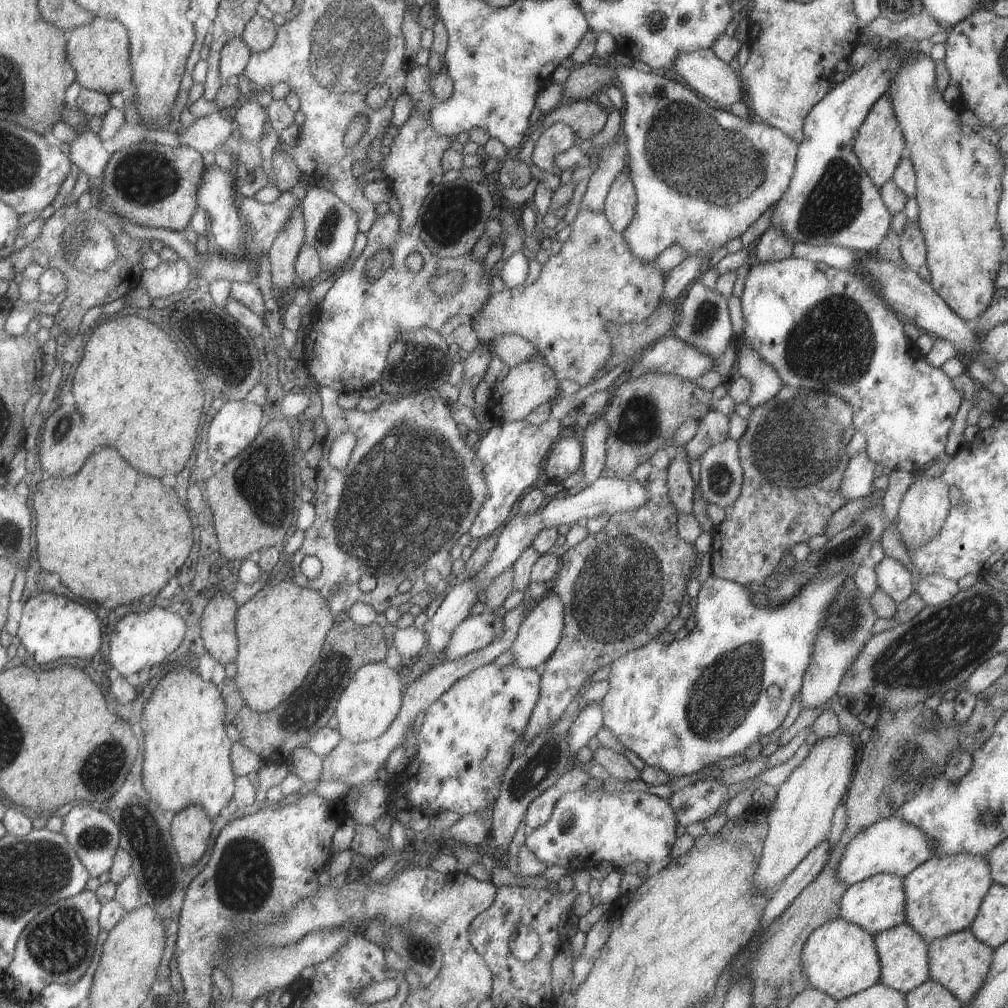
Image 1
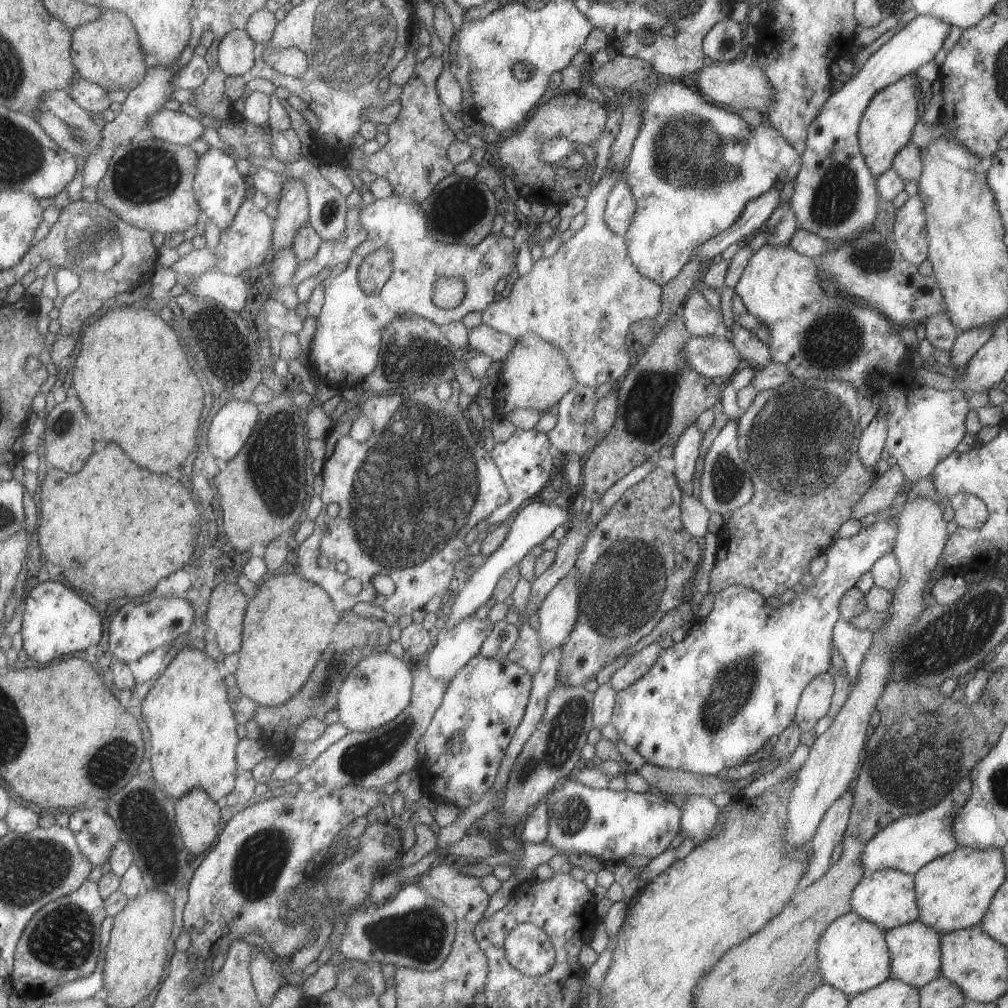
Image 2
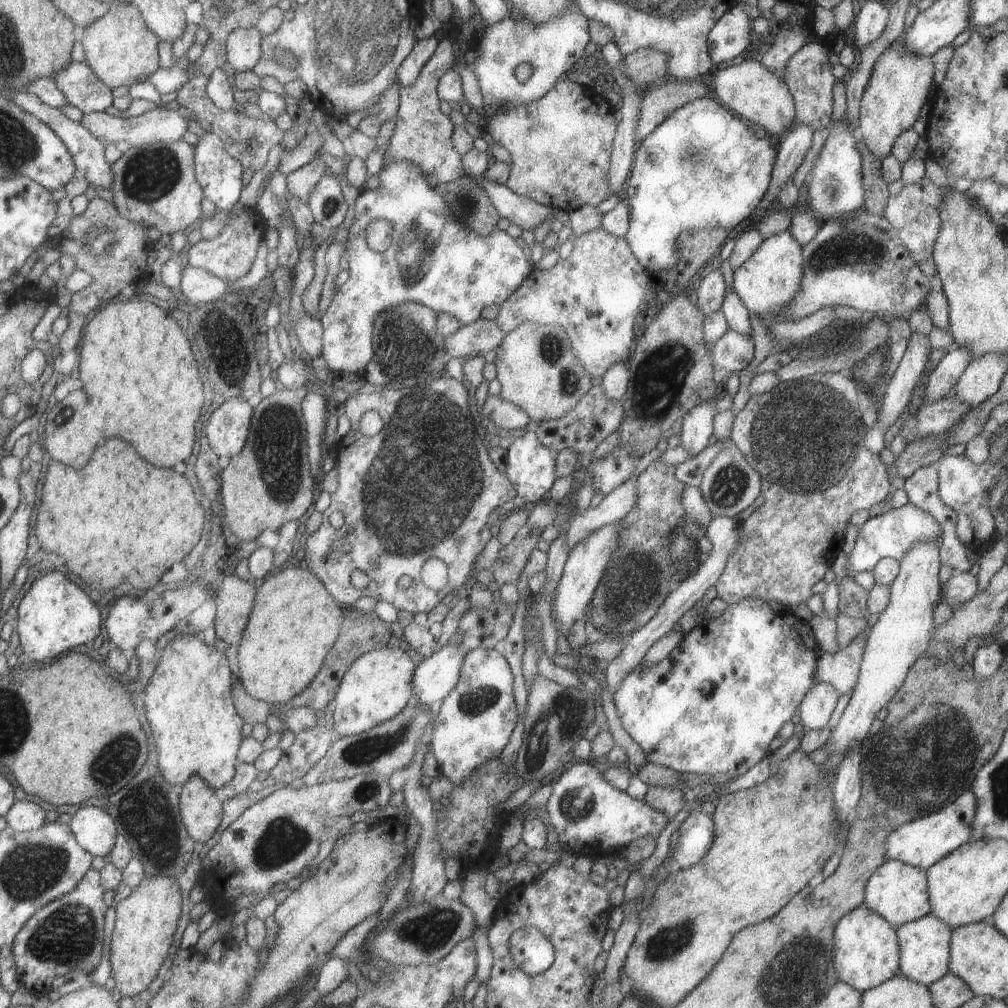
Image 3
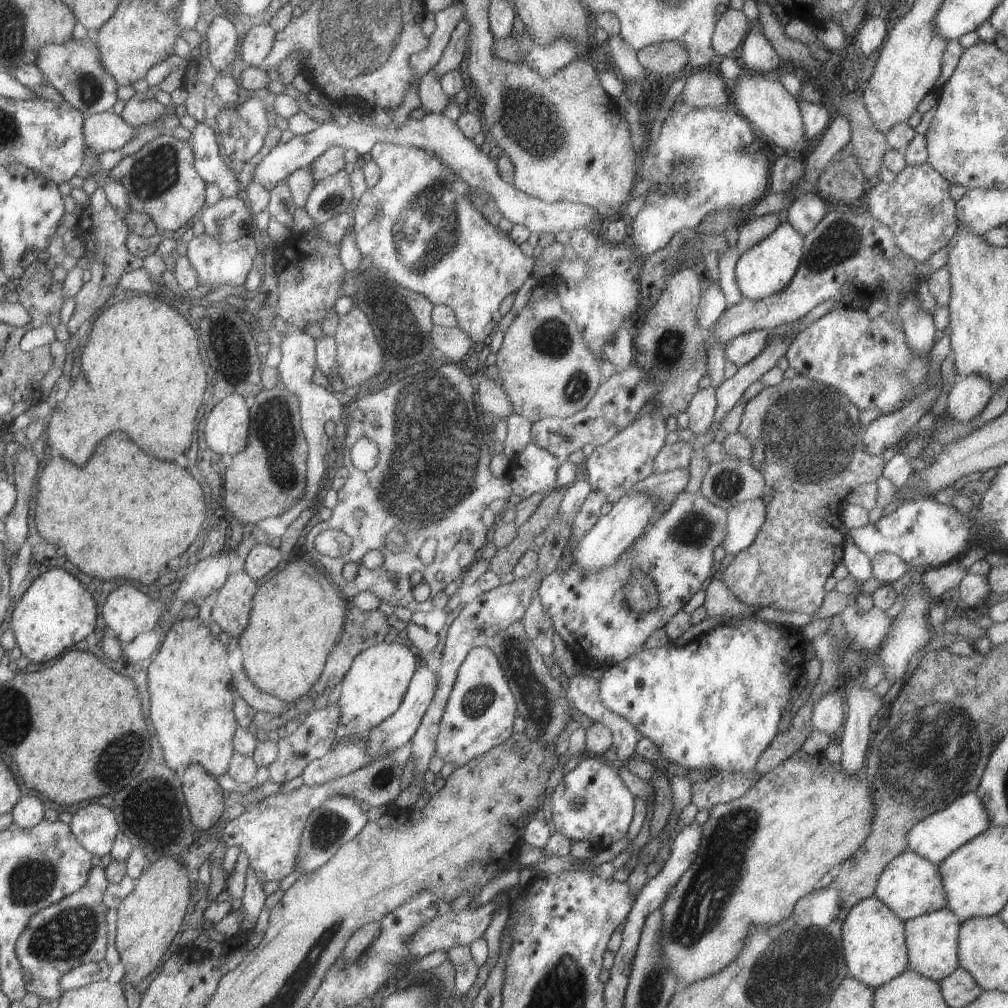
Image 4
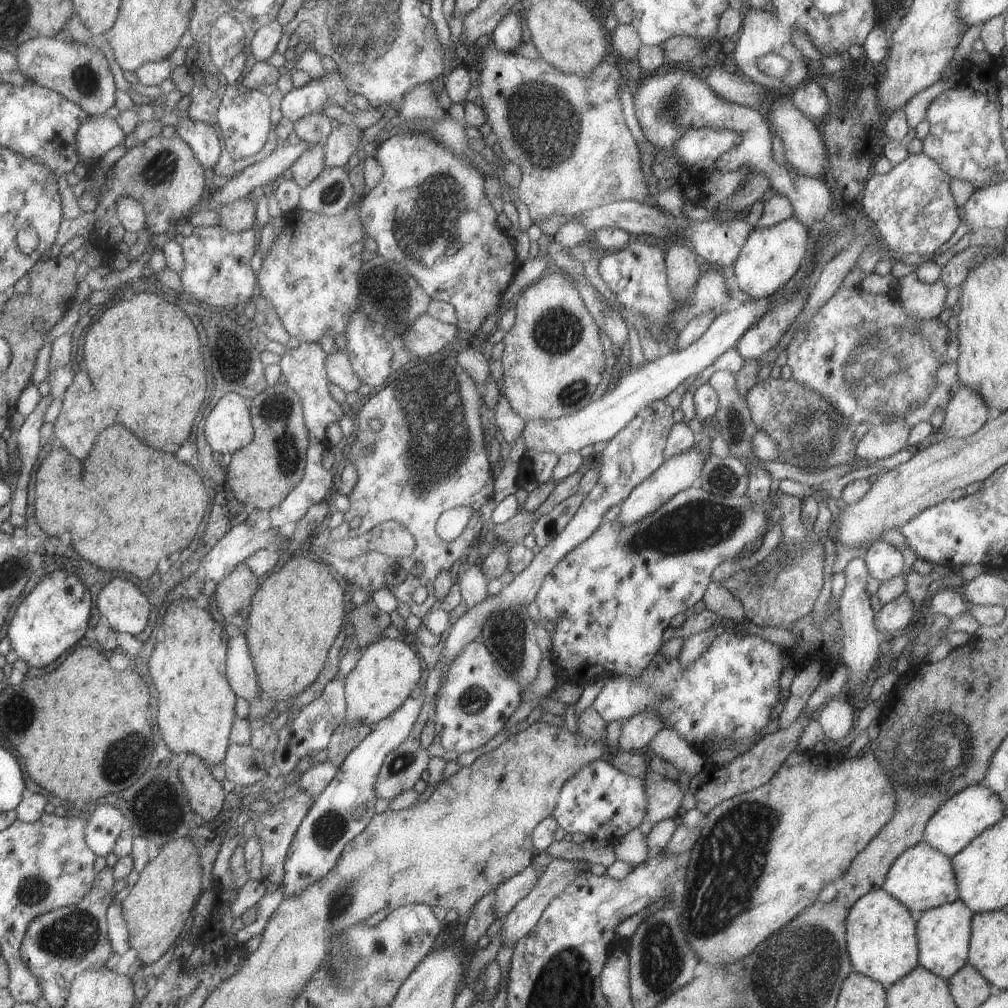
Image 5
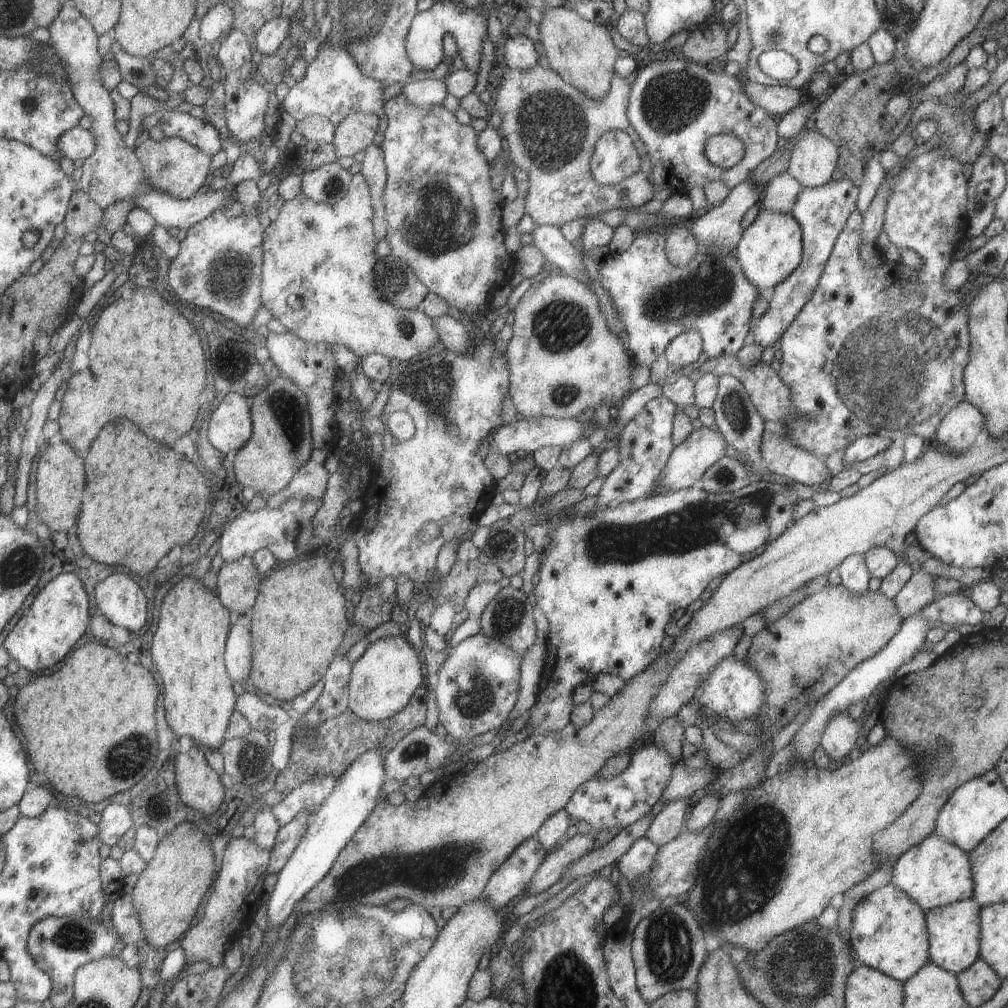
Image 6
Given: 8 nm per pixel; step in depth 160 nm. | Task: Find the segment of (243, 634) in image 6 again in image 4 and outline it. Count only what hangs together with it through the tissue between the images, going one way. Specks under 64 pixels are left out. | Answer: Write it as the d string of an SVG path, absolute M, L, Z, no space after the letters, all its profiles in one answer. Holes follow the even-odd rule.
M243 668L235 673L234 687L239 696L255 711L278 715L284 713L284 710L290 705L273 695L261 692L250 682Z

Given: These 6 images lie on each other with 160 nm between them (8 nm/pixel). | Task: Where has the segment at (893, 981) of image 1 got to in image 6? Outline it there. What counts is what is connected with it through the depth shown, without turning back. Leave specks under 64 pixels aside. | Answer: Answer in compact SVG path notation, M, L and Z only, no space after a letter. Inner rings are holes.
M971 898L925 910L929 961L956 975L979 958L980 908Z

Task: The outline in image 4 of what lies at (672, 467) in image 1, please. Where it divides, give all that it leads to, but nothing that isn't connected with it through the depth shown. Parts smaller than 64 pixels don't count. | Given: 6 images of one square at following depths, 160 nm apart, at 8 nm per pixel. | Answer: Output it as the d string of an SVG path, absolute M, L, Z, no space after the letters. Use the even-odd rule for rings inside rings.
M715 388L699 389L688 402L685 413L688 416L688 427L693 435L700 435L710 427L712 416L716 407Z

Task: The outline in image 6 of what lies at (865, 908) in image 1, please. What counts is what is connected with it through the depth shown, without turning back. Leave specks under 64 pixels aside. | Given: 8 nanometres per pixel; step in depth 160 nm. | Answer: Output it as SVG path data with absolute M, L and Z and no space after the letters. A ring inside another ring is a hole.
M935 832L898 856L890 882L923 910L971 899L974 896L969 855Z

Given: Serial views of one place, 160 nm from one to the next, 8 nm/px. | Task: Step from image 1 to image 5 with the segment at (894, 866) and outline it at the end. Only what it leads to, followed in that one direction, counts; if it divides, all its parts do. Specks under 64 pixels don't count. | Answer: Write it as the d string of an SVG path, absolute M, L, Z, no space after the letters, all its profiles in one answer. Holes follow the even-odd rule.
M979 782L959 791L948 798L929 818L924 826L923 841L927 841L937 851L951 858L963 850L971 840L986 828L1004 817L1004 806L995 792Z

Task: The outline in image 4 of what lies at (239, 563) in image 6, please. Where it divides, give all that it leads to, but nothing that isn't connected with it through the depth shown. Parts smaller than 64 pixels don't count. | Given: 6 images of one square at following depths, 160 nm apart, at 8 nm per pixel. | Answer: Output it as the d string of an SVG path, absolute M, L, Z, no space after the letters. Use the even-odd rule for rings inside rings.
M245 569L230 574L217 591L209 619L214 620L221 631L239 637L246 630L255 591L255 580Z

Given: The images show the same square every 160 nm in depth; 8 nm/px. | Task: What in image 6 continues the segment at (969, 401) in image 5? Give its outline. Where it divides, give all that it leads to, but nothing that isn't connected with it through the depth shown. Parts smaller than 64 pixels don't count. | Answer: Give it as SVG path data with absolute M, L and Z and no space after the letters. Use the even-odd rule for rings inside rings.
M963 400L956 404L942 419L935 429L935 434L931 438L932 444L940 444L941 447L947 446L947 450L952 453L966 450L973 445L975 436L981 432L983 426L983 415L972 404Z

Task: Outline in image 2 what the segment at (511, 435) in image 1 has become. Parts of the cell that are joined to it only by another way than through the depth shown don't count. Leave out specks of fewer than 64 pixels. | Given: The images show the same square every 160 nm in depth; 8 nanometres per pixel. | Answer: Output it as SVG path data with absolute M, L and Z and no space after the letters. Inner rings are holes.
M515 429L513 435L502 444L495 444L493 450L489 453L495 466L498 468L502 481L510 494L509 500L500 507L495 508L487 519L489 528L497 523L501 523L513 510L519 508L525 500L535 496L537 492L549 484L549 474L555 462L553 462L553 450L545 433L534 432L533 429L522 431Z

